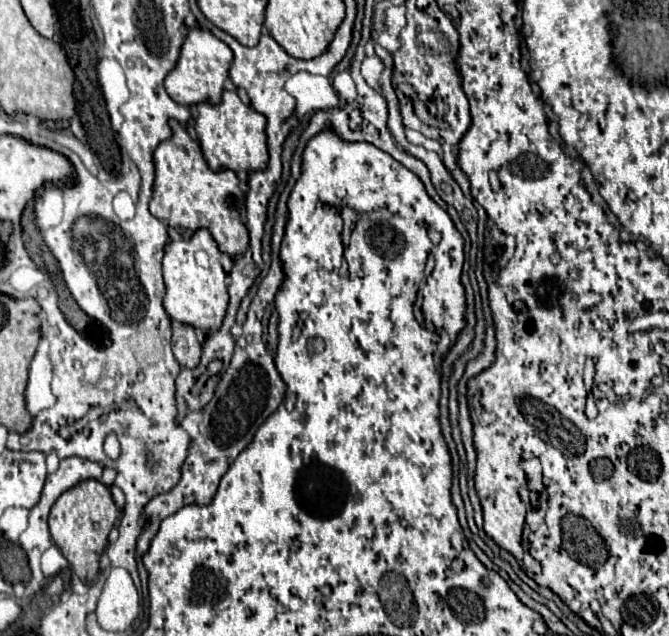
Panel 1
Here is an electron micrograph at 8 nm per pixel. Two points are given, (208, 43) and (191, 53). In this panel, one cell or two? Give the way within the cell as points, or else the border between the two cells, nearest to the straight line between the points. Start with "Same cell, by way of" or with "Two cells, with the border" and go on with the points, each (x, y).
Same cell, by way of (191, 50)

